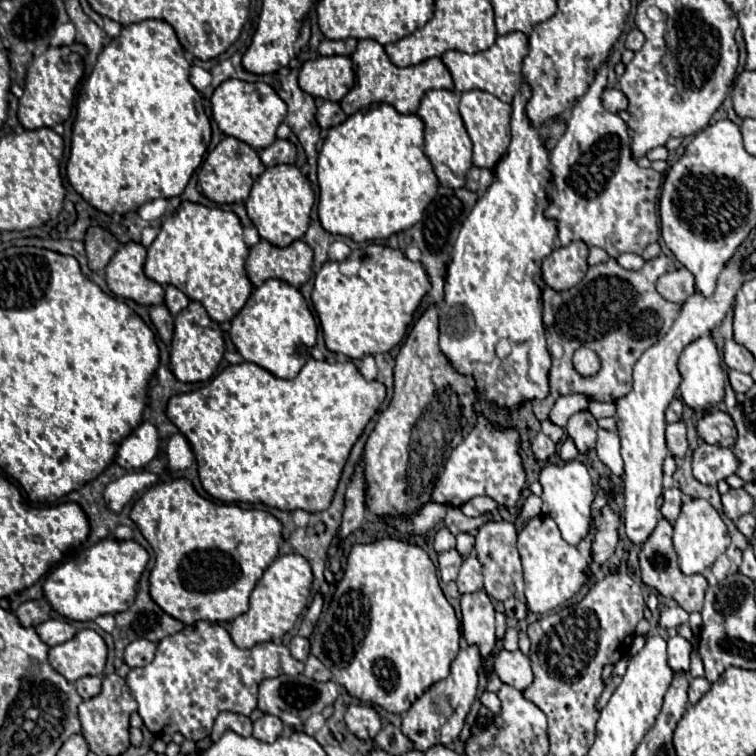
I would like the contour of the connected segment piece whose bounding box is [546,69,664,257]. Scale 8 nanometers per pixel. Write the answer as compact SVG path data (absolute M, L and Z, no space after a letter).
M596 71L594 81L588 91L576 101L574 111L568 119L568 129L564 137L556 143L550 155L552 163L552 205L546 209L548 217L558 219L558 239L560 245L570 245L572 241L584 241L588 247L600 247L610 257L618 257L622 253L642 253L648 243L654 243L660 235L658 229L658 193L662 187L662 173L654 169L642 169L632 161L630 153L630 137L626 123L606 111L600 103L600 95L606 87L604 71Z

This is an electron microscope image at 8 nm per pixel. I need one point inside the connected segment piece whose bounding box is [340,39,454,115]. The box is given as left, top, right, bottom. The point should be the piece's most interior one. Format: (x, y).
(377, 81)

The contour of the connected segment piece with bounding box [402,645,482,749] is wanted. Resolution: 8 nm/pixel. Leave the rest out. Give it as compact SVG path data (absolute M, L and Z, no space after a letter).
M468 645L466 649L460 649L456 659L452 661L450 675L444 681L434 683L420 695L412 707L402 715L402 733L410 737L414 747L428 749L432 745L448 745L452 743L466 721L466 715L476 699L478 693L478 671L482 667L482 657L478 645Z

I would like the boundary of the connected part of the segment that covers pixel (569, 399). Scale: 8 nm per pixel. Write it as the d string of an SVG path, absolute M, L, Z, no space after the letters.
M570 393L570 395L564 395L560 397L552 411L550 411L550 421L560 425L560 427L566 427L568 423L568 417L580 409L586 409L588 407L588 397L584 393Z

